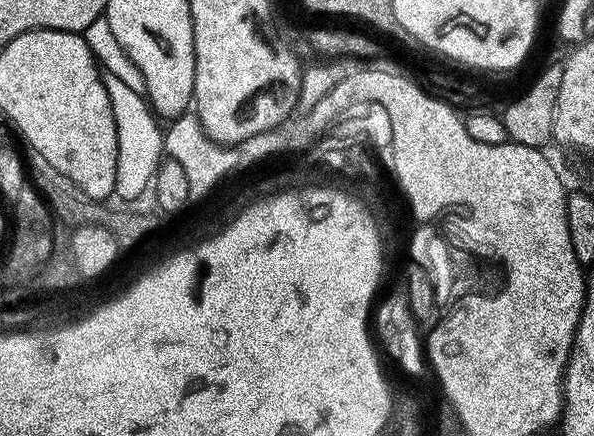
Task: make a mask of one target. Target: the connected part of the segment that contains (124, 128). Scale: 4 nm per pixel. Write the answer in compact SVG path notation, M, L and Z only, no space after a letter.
M102 73L102 82L112 103L113 119L117 131L117 175L114 193L121 202L137 198L155 180L156 172L164 159L164 133L159 129L155 114L144 95L131 90L115 75Z

